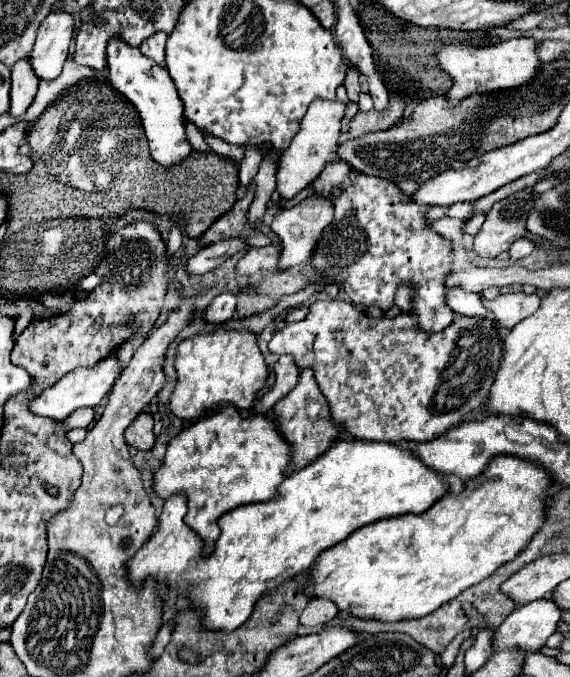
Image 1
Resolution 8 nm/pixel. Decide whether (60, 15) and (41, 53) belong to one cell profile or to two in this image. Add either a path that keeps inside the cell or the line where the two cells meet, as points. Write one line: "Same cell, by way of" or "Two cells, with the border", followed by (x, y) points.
Same cell, by way of (52, 33)

